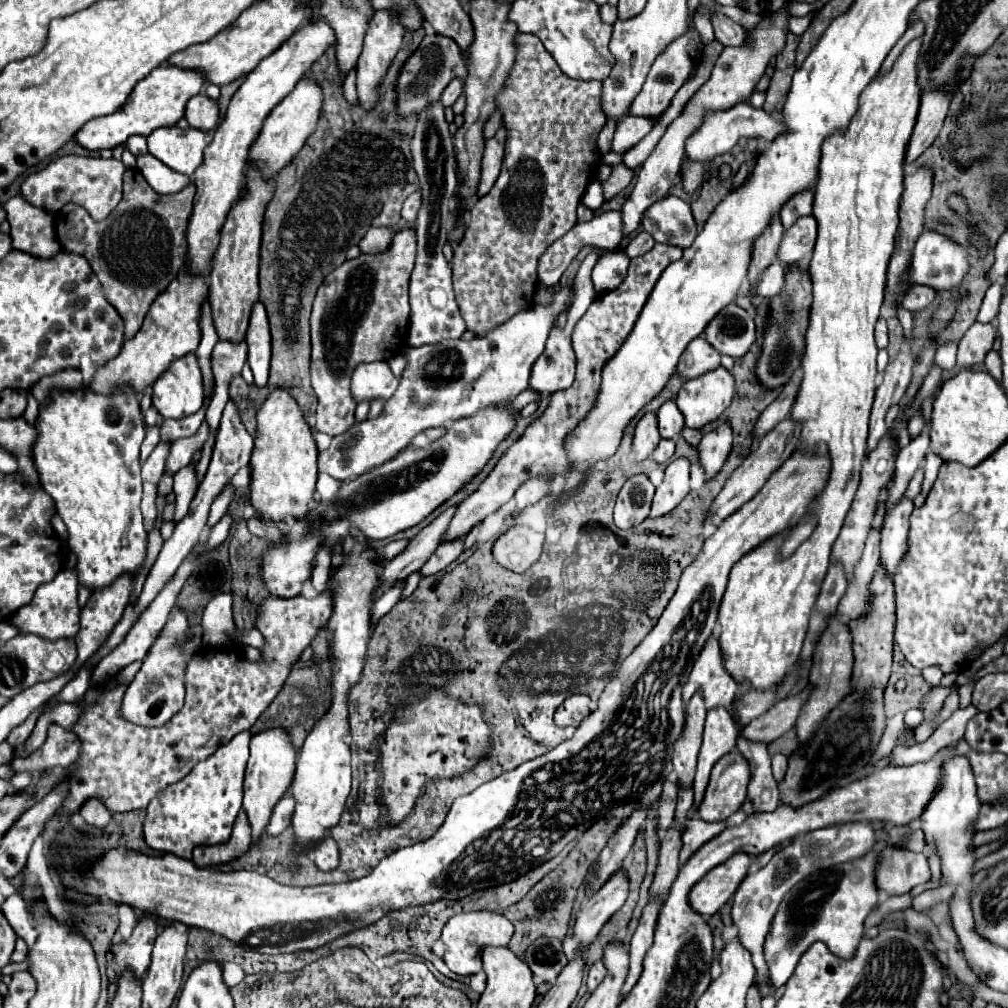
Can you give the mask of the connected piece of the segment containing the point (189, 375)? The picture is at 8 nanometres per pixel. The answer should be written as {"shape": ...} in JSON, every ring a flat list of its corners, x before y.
{"shape":[[187,353,153,385,153,405,165,419,183,419,203,405,203,375,195,353]]}

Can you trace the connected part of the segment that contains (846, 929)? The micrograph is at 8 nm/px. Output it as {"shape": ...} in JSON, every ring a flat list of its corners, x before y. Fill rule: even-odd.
{"shape":[[871,851,855,863,821,869,803,879,803,883,797,883,797,887,793,887,783,897,783,903,779,905,773,919,773,929,763,947,765,961,769,965,769,977,775,987,787,983,795,971,799,955,803,955,803,951,807,951,807,947,815,941,823,941,839,957,851,957,855,953,855,947,863,937,863,921,879,901,879,889,875,881,879,859,881,853]]}

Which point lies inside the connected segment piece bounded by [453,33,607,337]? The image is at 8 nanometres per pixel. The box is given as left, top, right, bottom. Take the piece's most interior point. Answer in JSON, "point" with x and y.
{"point":[551,156]}

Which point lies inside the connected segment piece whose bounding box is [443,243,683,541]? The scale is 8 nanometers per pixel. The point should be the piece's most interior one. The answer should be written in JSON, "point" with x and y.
{"point":[598,335]}

